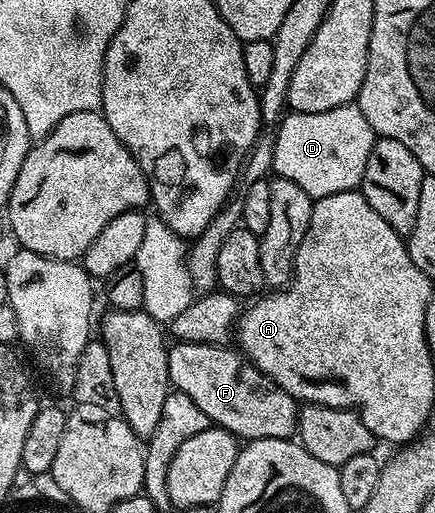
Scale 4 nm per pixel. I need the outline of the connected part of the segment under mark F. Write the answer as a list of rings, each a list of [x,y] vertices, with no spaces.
[[[172,342],[167,348],[169,361],[169,377],[172,388],[189,397],[193,397],[193,405],[197,405],[209,417],[212,424],[225,429],[240,441],[253,439],[289,439],[296,434],[299,426],[300,404],[281,385],[277,385],[261,369],[257,369],[238,350],[217,343],[180,343]]]

